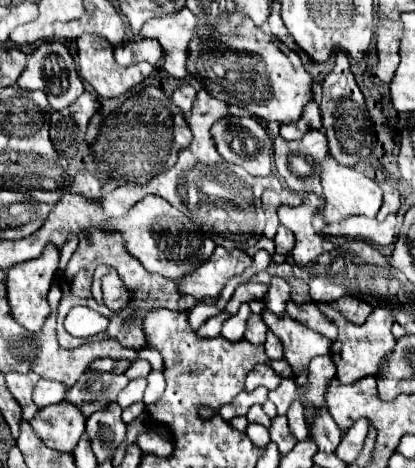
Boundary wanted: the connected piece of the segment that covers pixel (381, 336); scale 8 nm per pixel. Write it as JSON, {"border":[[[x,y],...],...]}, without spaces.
{"border":[[[317,304],[318,308],[330,320],[337,324],[339,336],[331,346],[331,358],[335,362],[335,377],[343,384],[353,384],[353,380],[359,380],[363,376],[379,376],[383,360],[391,354],[391,348],[395,346],[395,336],[391,334],[391,326],[395,322],[393,314],[387,308],[375,308],[371,316],[365,320],[365,324],[357,326],[347,322],[343,315],[334,310],[329,304]]]}

